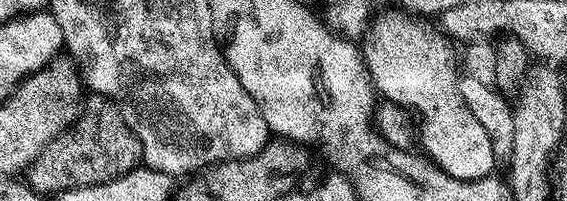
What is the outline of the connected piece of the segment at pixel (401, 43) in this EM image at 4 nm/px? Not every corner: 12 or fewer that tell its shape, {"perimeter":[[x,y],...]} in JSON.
{"perimeter":[[413,18],[364,41],[374,89],[456,180],[494,171],[454,45]]}

